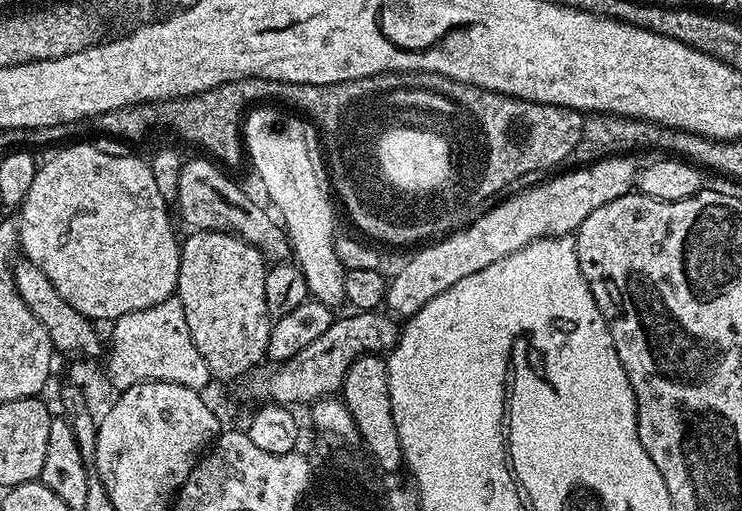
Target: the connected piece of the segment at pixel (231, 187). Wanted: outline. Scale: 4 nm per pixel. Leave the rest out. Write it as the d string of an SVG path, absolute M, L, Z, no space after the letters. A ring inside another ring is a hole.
M185 159L182 178L178 178L174 208L180 211L180 216L189 224L189 229L201 232L231 232L234 236L242 237L246 243L253 244L264 255L265 261L287 261L290 256L288 234L274 219L273 213L267 207L264 209L258 201L251 200L226 173L215 168L217 165L211 159L204 159L206 160Z

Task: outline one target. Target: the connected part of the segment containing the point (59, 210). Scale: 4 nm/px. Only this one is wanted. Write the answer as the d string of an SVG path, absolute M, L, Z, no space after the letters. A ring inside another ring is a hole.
M74 144L71 148L61 147L57 156L52 156L48 161L41 163L34 174L34 183L30 185L30 194L26 194L23 204L19 205L18 227L20 229L19 251L23 259L34 262L50 283L74 310L78 310L93 322L111 322L122 318L122 314L130 314L134 310L146 310L150 306L158 306L158 302L173 299L178 282L178 266L180 265L181 241L176 240L176 232L172 229L172 220L168 217L169 205L158 194L158 186L154 185L152 165L147 159L139 160L136 156L119 156L116 152L107 152L104 148L95 148L92 144Z

